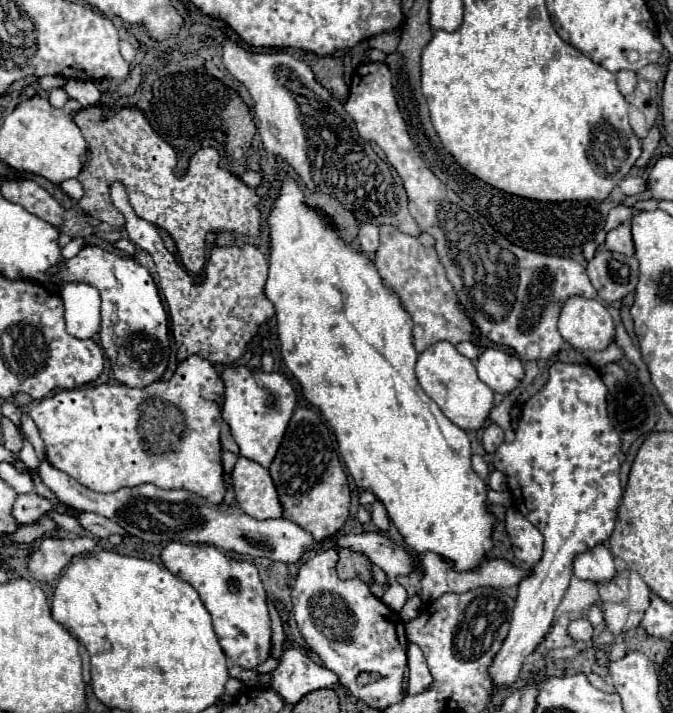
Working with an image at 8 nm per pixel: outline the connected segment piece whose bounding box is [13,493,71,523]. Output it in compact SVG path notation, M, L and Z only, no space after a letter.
M37 493L17 495L17 501L13 503L13 519L17 519L17 523L35 523L41 515L45 515L51 509L59 513L71 513L65 505L51 505Z

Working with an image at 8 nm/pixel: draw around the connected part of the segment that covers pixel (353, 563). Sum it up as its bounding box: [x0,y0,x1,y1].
[337,549,373,585]

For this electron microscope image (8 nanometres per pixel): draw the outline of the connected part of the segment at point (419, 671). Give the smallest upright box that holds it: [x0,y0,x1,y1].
[409,645,433,695]

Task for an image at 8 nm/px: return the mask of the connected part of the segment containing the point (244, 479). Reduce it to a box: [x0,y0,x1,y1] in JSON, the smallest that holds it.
[231,457,283,519]

